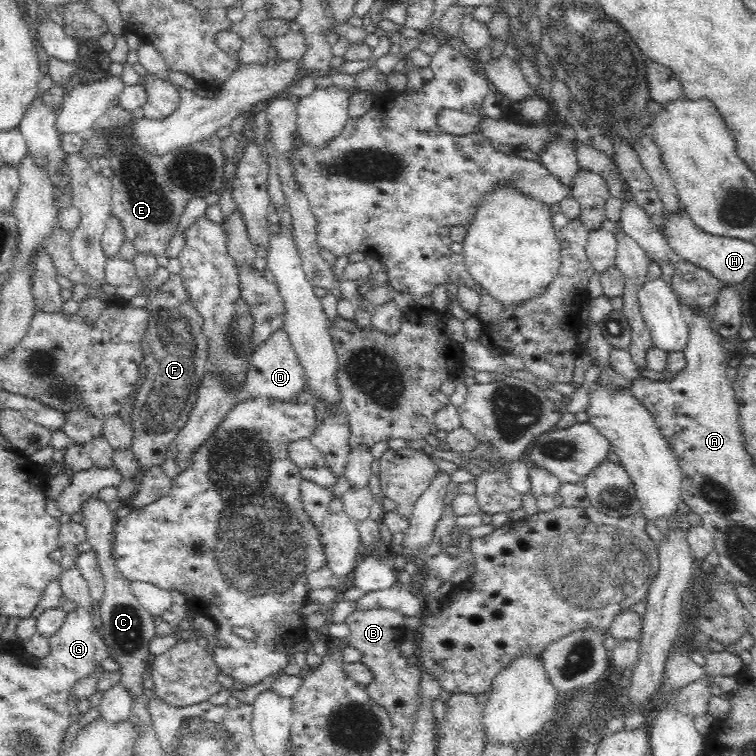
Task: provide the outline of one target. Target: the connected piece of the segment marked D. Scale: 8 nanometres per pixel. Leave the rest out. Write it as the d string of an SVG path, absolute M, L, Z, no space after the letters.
M278 328L258 346L249 358L249 368L244 384L245 395L252 396L254 399L277 399L277 402L287 403L303 390L304 369L287 332L283 328Z

